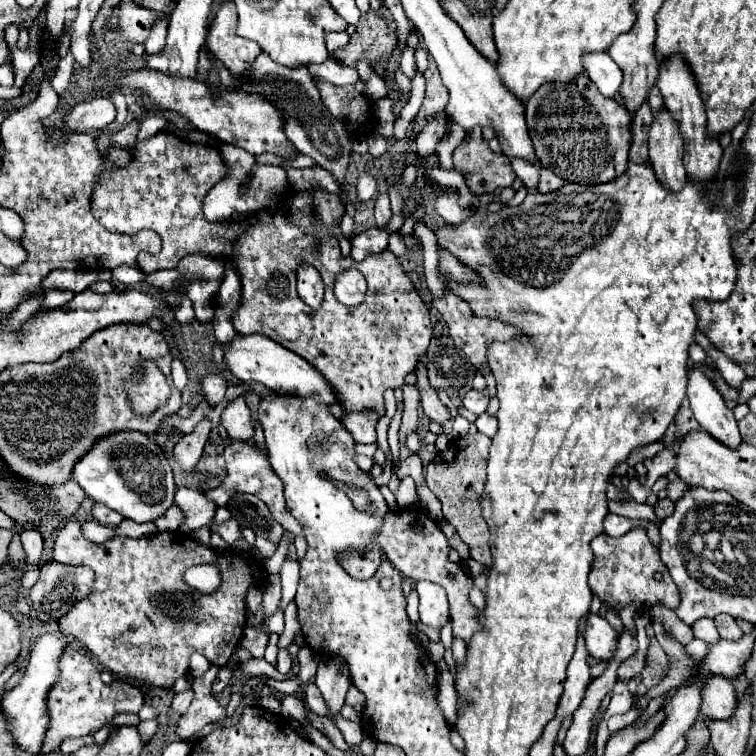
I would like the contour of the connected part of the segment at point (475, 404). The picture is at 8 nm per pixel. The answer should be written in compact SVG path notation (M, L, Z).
M468 390L466 396L462 398L462 406L474 414L482 414L486 412L488 408L488 402L490 402L490 396L488 396L488 390L486 392L476 392L476 390Z

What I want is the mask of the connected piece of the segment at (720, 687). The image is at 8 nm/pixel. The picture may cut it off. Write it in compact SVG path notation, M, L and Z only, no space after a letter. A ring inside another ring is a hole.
M712 676L702 688L702 714L710 720L724 720L734 714L738 696L734 682L722 676Z

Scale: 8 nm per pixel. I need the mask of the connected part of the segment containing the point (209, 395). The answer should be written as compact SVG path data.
M214 372L204 374L200 378L200 384L202 384L202 394L204 394L204 398L208 400L210 406L216 406L224 398L226 388L228 388L228 382L222 376L214 374Z

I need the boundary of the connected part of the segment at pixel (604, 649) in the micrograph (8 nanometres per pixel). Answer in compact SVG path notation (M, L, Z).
M588 614L588 626L584 630L584 638L586 638L586 648L590 652L590 656L608 662L616 650L616 642L618 642L618 634L614 632L614 628L598 614Z

